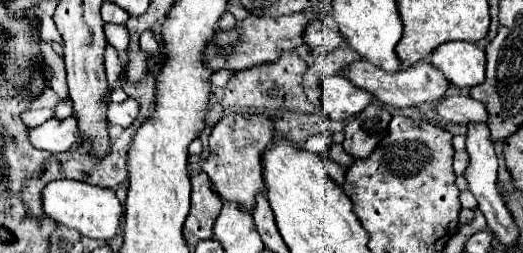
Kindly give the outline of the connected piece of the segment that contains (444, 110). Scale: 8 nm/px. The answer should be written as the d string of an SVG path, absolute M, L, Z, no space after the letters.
M469 96L443 98L435 106L435 114L441 116L445 122L455 122L455 124L469 124L469 122L485 122L487 120L487 110L483 108L483 102L477 102Z

